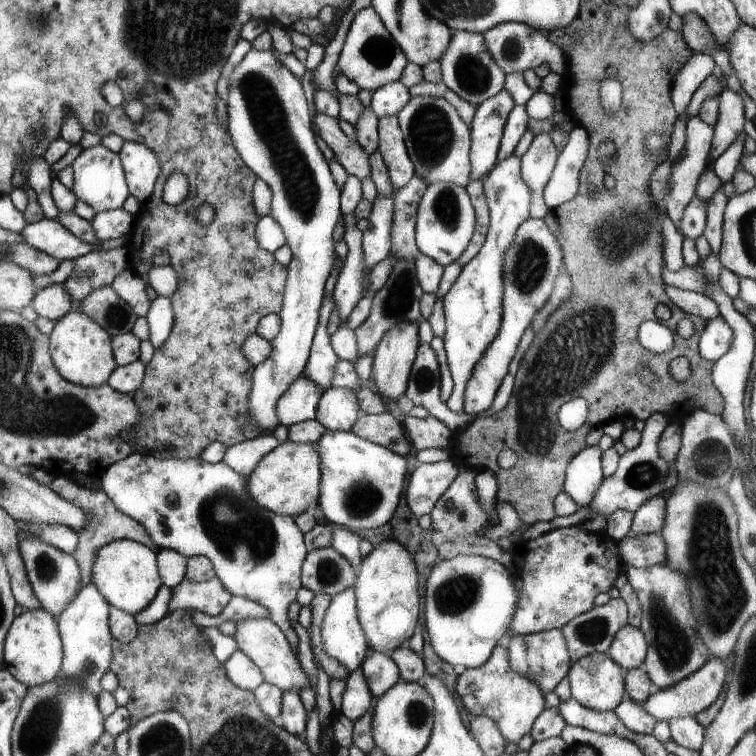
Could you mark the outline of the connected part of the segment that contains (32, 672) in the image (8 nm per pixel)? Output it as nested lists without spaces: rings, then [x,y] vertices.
[[[43,608],[25,610],[21,616],[17,616],[5,638],[3,666],[27,688],[55,680],[63,668],[63,640],[59,634],[57,618]]]

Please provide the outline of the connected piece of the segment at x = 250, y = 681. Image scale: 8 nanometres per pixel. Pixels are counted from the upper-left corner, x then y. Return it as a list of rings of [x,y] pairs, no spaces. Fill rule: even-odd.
[[[237,650],[237,652],[233,652],[231,654],[231,658],[223,664],[225,666],[225,670],[227,670],[227,678],[235,684],[235,686],[239,686],[241,690],[255,690],[261,682],[263,682],[263,674],[261,674],[261,670],[253,664],[253,660],[245,654],[245,652],[241,652],[241,650]]]

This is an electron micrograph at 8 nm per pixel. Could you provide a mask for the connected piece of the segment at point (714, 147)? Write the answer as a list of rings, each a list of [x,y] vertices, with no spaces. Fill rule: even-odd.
[[[725,88],[719,94],[719,118],[713,122],[715,134],[711,142],[709,160],[715,162],[743,130],[743,104],[735,92]]]

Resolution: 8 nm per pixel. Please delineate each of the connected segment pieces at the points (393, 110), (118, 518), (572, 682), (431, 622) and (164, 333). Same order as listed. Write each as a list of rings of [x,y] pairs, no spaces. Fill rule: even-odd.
[[[399,80],[397,82],[389,82],[381,88],[377,88],[373,94],[371,94],[371,112],[377,116],[377,118],[385,118],[385,116],[397,116],[405,106],[407,102],[411,100],[411,94],[409,94],[409,88],[405,88]]]
[[[55,476],[47,486],[49,486],[49,490],[53,490],[53,492],[59,494],[59,496],[63,496],[63,498],[69,500],[71,504],[81,506],[81,508],[85,510],[87,518],[89,518],[89,522],[85,524],[85,528],[79,532],[79,542],[77,542],[77,548],[75,548],[75,552],[73,552],[73,558],[75,558],[75,562],[79,564],[79,578],[81,578],[81,584],[83,584],[83,586],[91,582],[91,572],[93,572],[93,562],[95,562],[97,552],[99,552],[103,546],[107,546],[107,544],[111,544],[111,542],[115,542],[115,540],[133,540],[133,542],[139,542],[139,544],[143,544],[143,546],[149,546],[153,552],[159,552],[159,550],[161,550],[159,546],[155,546],[155,544],[151,542],[147,530],[145,530],[139,522],[135,522],[133,518],[125,516],[123,512],[119,512],[119,510],[113,506],[113,502],[107,498],[107,494],[105,494],[101,488],[93,488],[93,490],[91,490],[91,488],[87,488],[87,486],[81,486],[81,484],[73,482],[71,476]]]
[[[585,654],[579,660],[571,662],[567,680],[571,688],[571,700],[577,700],[581,706],[597,712],[613,712],[619,702],[625,698],[625,676],[627,672],[617,666],[607,654]]]
[[[457,554],[449,560],[439,560],[429,570],[421,598],[421,620],[427,632],[427,644],[433,646],[435,654],[449,666],[463,666],[465,670],[483,666],[489,660],[493,648],[509,632],[509,622],[517,608],[517,598],[519,596],[517,596],[515,576],[495,560],[483,556],[463,556],[463,554]]]
[[[153,296],[145,318],[149,324],[149,342],[157,348],[167,340],[167,336],[171,334],[171,328],[173,328],[171,300],[165,296]]]

